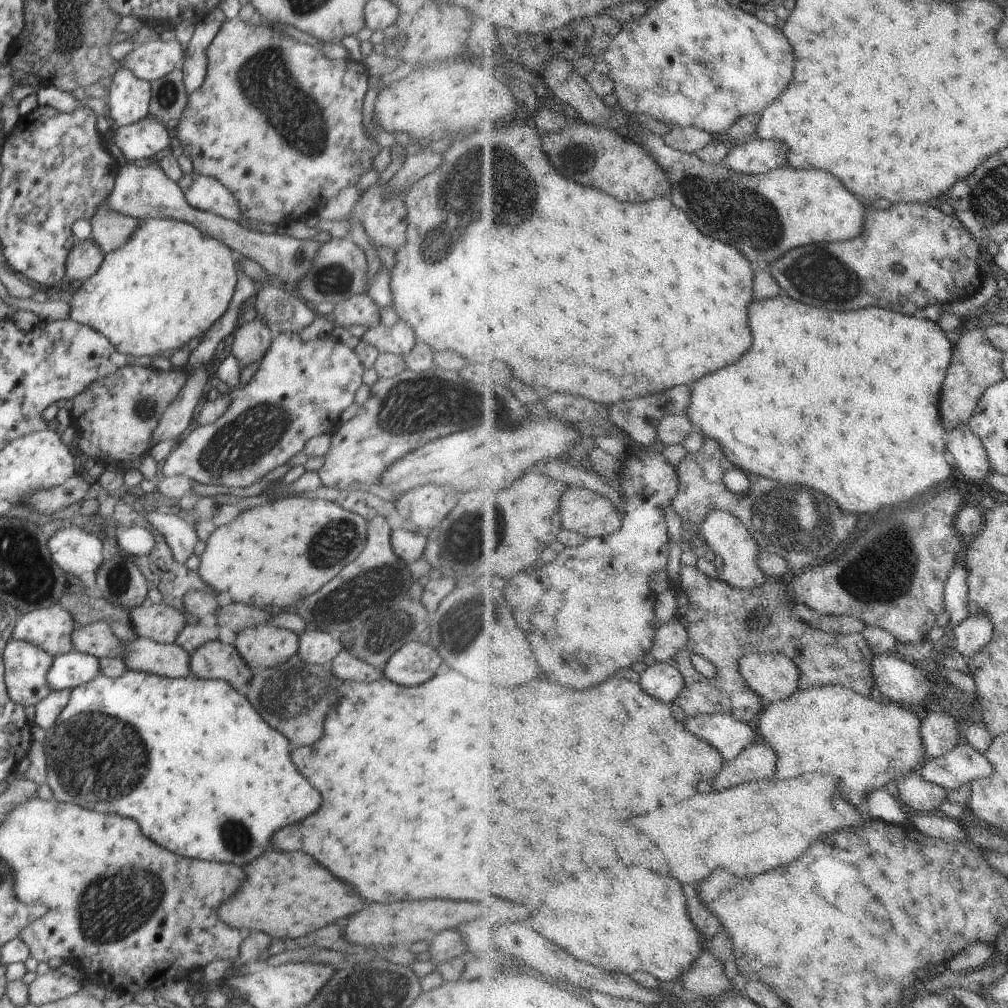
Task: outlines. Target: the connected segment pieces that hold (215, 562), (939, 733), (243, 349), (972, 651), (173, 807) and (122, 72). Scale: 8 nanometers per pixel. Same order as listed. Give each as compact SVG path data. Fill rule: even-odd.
M291 495L241 511L230 523L219 526L199 556L199 576L218 594L228 592L234 602L281 610L332 580L348 562L356 560L366 544L367 521L357 513L326 499Z
M931 710L930 713L923 713L923 717L927 759L946 754L957 745L961 732L952 716L946 716L942 710Z
M255 317L252 322L241 321L234 330L231 353L240 362L240 370L258 364L271 346L274 335L270 328Z
M969 614L952 630L951 636L956 640L954 649L960 652L966 661L972 661L990 642L994 624L988 616L990 614Z
M126 671L116 678L108 678L100 673L94 680L73 688L66 708L60 712L58 720L48 728L43 747L46 754L47 784L53 792L53 796L62 802L86 806L94 810L106 810L106 814L124 814L126 818L132 818L138 822L140 832L160 844L174 854L183 857L228 863L234 866L242 866L252 862L258 854L264 852L268 846L272 834L280 830L282 826L300 822L320 806L320 792L312 788L306 778L294 768L290 760L290 742L274 728L270 728L261 714L254 710L253 703L227 682L214 679L204 679L188 674L184 678L170 678L155 675L144 671Z
M120 64L119 69L113 75L112 85L106 99L106 114L111 124L128 126L142 120L149 112L151 96L151 83L138 78L125 65Z

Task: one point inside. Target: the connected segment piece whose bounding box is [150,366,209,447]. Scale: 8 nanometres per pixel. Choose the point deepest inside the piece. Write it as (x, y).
(175, 422)

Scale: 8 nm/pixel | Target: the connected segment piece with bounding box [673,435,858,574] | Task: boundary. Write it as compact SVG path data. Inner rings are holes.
M706 435L704 448L690 453L682 462L679 467L682 486L673 505L684 521L692 522L696 531L706 524L712 512L731 512L745 522L764 551L783 556L790 564L791 574L800 574L800 570L812 568L814 562L828 560L858 528L858 516L844 514L830 496L806 486L784 486L782 482L746 471L752 486L746 494L736 494L728 488L726 476L737 468L720 443Z

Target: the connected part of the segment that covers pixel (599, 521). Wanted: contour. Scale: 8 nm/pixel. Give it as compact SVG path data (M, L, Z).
M571 488L562 500L562 522L580 537L606 537L622 530L625 517L614 502L589 488Z

